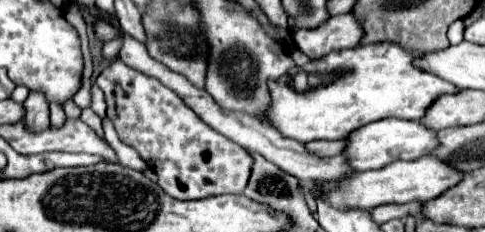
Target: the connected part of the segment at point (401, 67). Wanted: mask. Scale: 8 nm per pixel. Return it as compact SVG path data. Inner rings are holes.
M368 43L354 49L342 49L332 51L322 59L314 59L306 63L304 67L290 69L284 77L278 81L270 81L270 95L272 105L266 111L268 121L274 129L282 131L282 135L292 139L346 139L352 131L358 127L364 127L366 123L398 117L398 119L410 119L420 121L428 107L446 93L458 93L458 87L452 83L420 69L414 65L416 59L420 59L424 53L420 51L406 51L404 47L396 43Z

